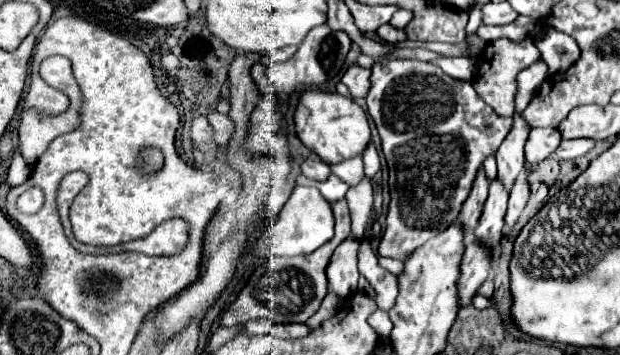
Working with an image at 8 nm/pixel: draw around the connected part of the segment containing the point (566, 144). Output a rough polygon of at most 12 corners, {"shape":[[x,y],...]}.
{"shape":[[591,139],[561,141],[557,159],[577,159],[593,149]]}

